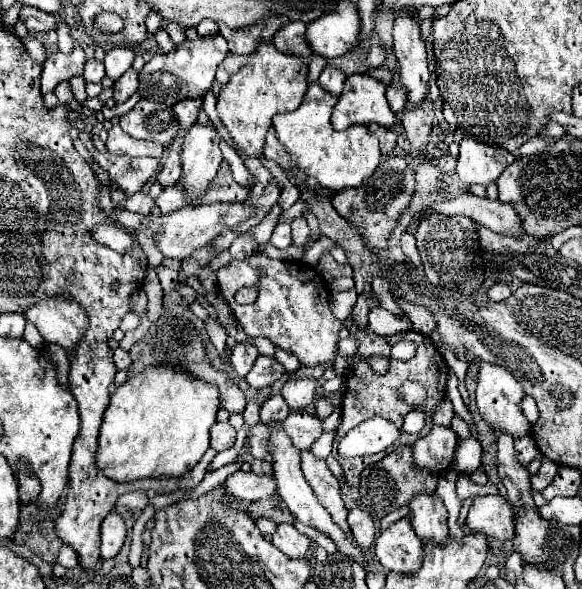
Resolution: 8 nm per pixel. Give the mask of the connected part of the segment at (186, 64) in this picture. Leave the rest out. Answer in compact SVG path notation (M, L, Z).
M205 36L197 40L187 40L175 46L173 52L159 54L143 66L143 70L139 72L139 82L145 82L145 84L139 86L139 94L145 96L145 90L143 90L145 86L147 90L153 90L153 98L169 98L169 106L185 98L197 98L211 88L215 70L223 62L227 52L229 48L223 36Z

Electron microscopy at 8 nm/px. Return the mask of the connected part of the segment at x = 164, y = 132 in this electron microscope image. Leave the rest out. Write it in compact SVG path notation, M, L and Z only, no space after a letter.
M141 98L133 110L119 118L119 126L133 138L161 146L169 146L179 132L179 122L173 108L145 98Z

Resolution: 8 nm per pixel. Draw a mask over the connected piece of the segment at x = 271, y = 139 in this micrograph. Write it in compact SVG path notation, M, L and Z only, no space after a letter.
M273 128L267 132L267 144L265 144L265 148L263 148L263 154L265 154L267 160L277 162L281 168L291 168L291 162L289 162L289 158L287 158L287 152L285 152L285 150L281 148L281 144L277 142Z

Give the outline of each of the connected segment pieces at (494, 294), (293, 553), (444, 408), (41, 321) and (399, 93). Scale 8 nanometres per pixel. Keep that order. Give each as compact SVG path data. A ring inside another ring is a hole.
M499 282L499 284L493 284L493 286L487 290L487 296L489 296L489 300L493 300L493 302L501 302L501 300L507 300L507 298L511 296L511 290L509 290L507 284Z
M287 522L277 524L277 530L271 536L271 542L281 552L285 552L289 558L303 558L303 556L307 556L307 550L309 550L309 544L311 544L305 534L301 534L293 524L287 524Z
M445 398L445 400L435 408L433 420L435 420L435 424L439 424L439 426L451 426L453 406L451 406L451 400L449 400L449 398Z
M43 298L25 312L25 318L37 326L45 342L63 346L69 358L87 332L87 312L73 298Z
M387 86L387 102L389 102L391 110L395 114L399 114L405 108L405 102L407 102L405 88L401 88L401 86Z

